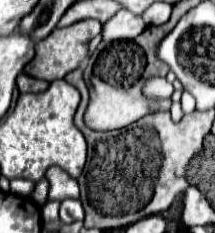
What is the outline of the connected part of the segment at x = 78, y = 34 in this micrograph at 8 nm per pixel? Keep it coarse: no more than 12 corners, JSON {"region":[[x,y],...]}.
{"region":[[96,19],[54,29],[24,73],[62,79],[102,31]]}

